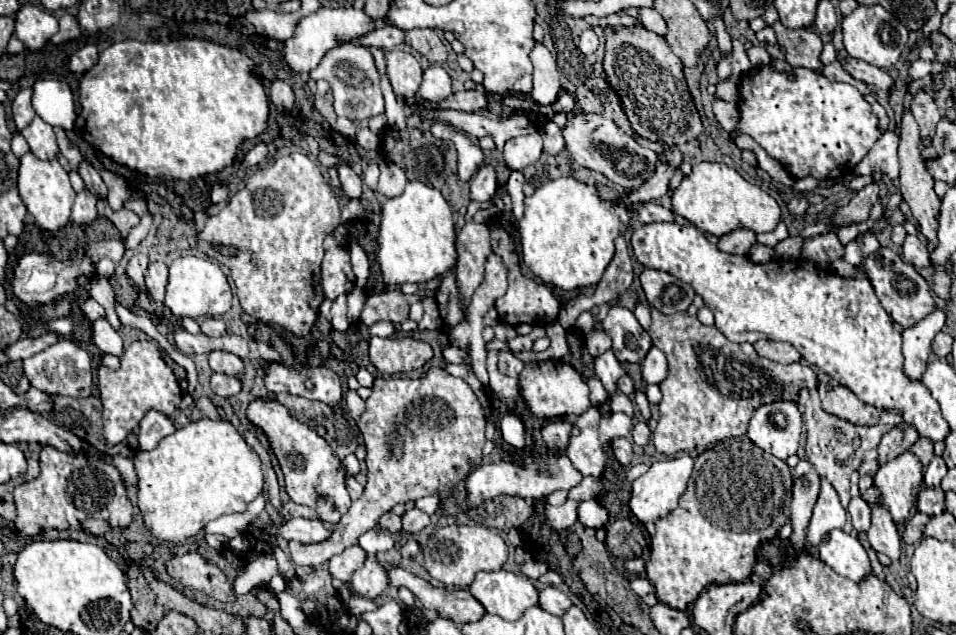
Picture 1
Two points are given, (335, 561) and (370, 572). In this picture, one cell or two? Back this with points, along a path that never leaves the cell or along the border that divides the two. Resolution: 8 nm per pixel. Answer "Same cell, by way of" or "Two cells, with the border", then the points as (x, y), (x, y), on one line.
Two cells, with the border (348, 586), (351, 582), (351, 579), (353, 578), (353, 575), (365, 564), (366, 558)

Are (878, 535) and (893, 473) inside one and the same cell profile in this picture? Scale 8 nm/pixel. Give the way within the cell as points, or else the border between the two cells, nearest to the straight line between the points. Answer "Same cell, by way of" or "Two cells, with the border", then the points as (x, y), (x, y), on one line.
Two cells, with the border (872, 488), (877, 489), (878, 496), (880, 496), (880, 504), (882, 505), (882, 508), (885, 508), (886, 512), (890, 513), (893, 523), (897, 526)

